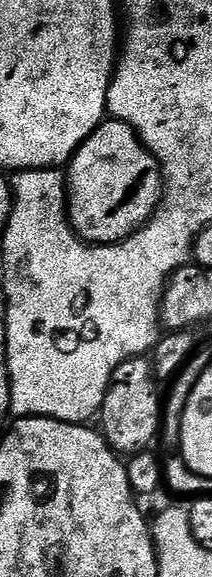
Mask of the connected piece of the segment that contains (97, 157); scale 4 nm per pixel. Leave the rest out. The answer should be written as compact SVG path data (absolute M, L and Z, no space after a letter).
M114 118L104 119L103 123L99 125L99 128L93 130L93 134L89 134L89 138L76 150L75 155L71 157L65 176L69 181L69 219L71 221L71 229L82 240L87 241L88 244L120 244L122 240L129 239L131 235L146 226L148 220L151 219L151 215L158 208L160 200L163 198L163 174L159 166L159 161L144 146L143 141L139 139L139 135L129 125Z

